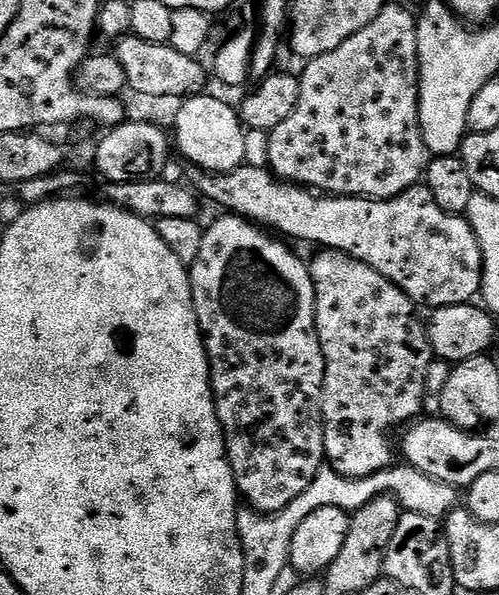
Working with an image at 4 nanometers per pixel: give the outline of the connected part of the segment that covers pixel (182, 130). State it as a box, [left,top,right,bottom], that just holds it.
[172,95,247,173]

